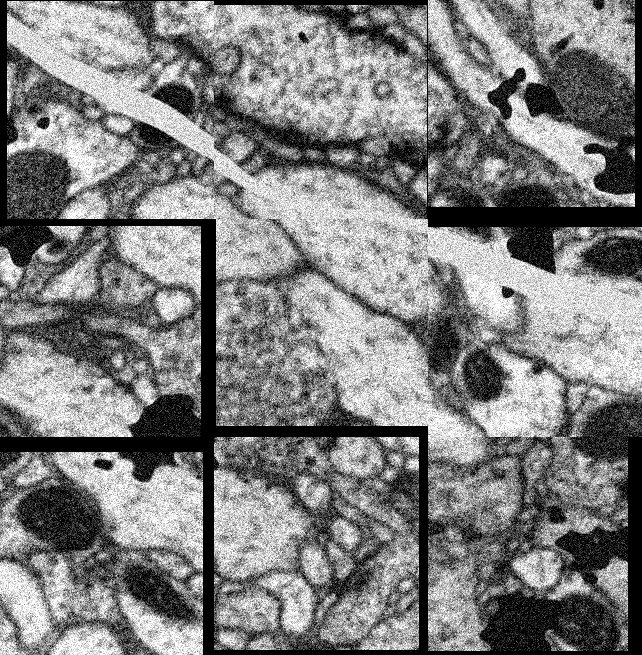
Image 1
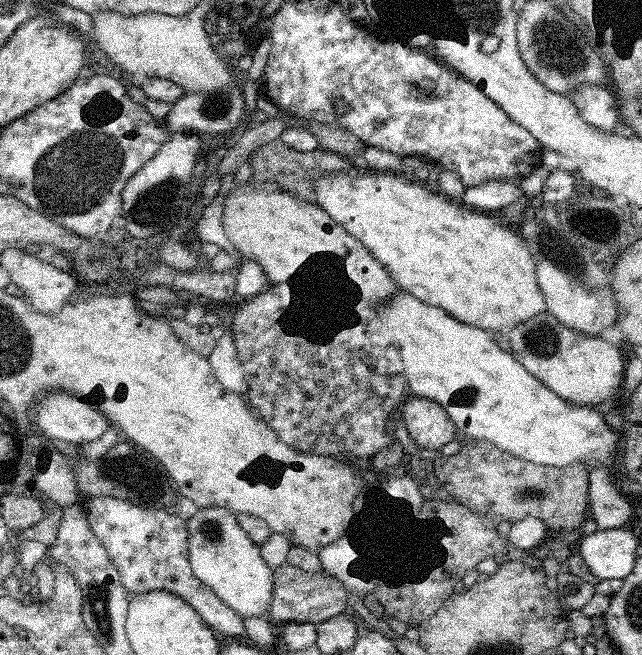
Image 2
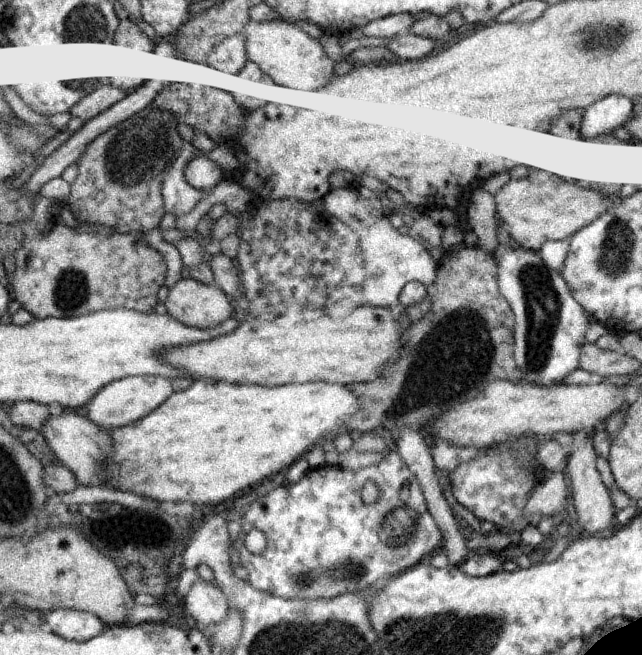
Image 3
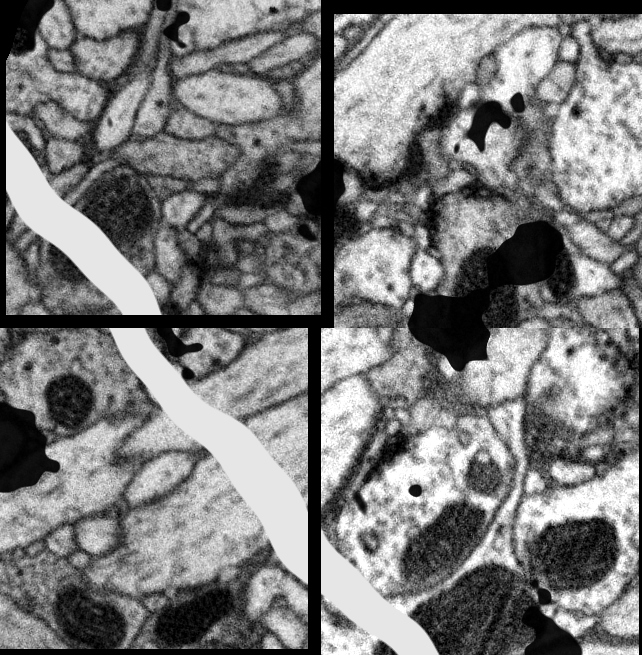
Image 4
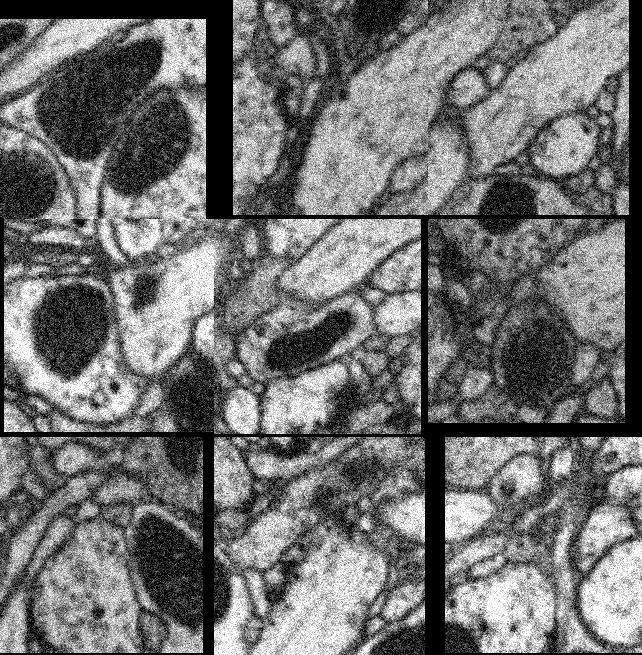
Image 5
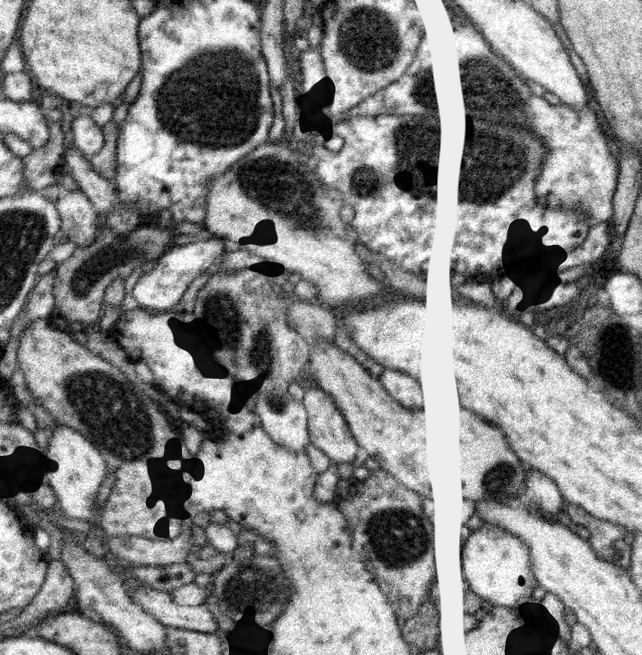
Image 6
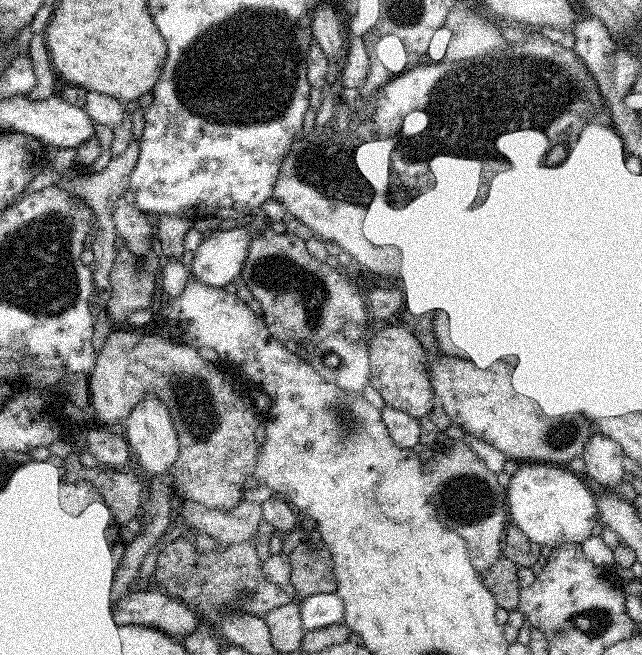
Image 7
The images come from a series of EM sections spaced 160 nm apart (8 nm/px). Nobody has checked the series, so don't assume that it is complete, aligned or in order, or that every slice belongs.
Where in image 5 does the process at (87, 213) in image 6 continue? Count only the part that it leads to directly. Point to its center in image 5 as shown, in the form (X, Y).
(130, 489)

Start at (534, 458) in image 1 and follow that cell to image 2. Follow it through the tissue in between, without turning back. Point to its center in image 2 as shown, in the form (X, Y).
(610, 510)

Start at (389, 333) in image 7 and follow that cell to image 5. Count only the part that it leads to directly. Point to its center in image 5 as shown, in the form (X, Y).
(407, 269)

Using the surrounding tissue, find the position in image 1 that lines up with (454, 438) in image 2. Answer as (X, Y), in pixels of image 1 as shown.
(380, 459)

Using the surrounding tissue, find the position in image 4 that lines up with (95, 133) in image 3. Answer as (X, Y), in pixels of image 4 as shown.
(27, 246)

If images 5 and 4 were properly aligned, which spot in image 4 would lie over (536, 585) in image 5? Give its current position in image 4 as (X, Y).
(197, 17)

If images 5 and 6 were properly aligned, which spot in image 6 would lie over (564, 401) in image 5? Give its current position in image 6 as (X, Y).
(224, 626)

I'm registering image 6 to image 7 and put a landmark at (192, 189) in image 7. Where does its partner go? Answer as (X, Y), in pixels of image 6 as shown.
(146, 206)

